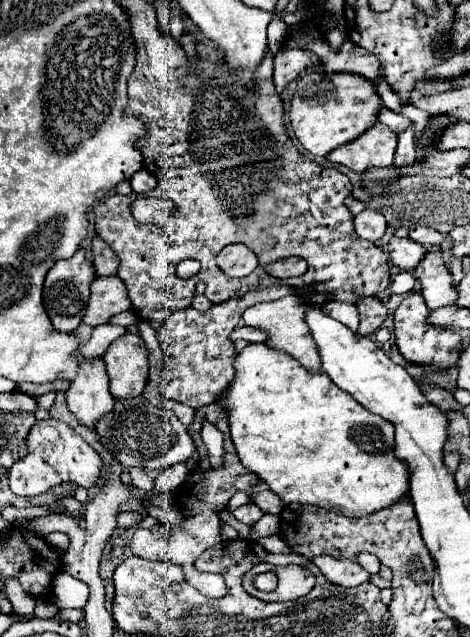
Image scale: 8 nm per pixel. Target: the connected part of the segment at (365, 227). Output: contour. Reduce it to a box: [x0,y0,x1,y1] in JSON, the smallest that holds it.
[354,209,386,241]

